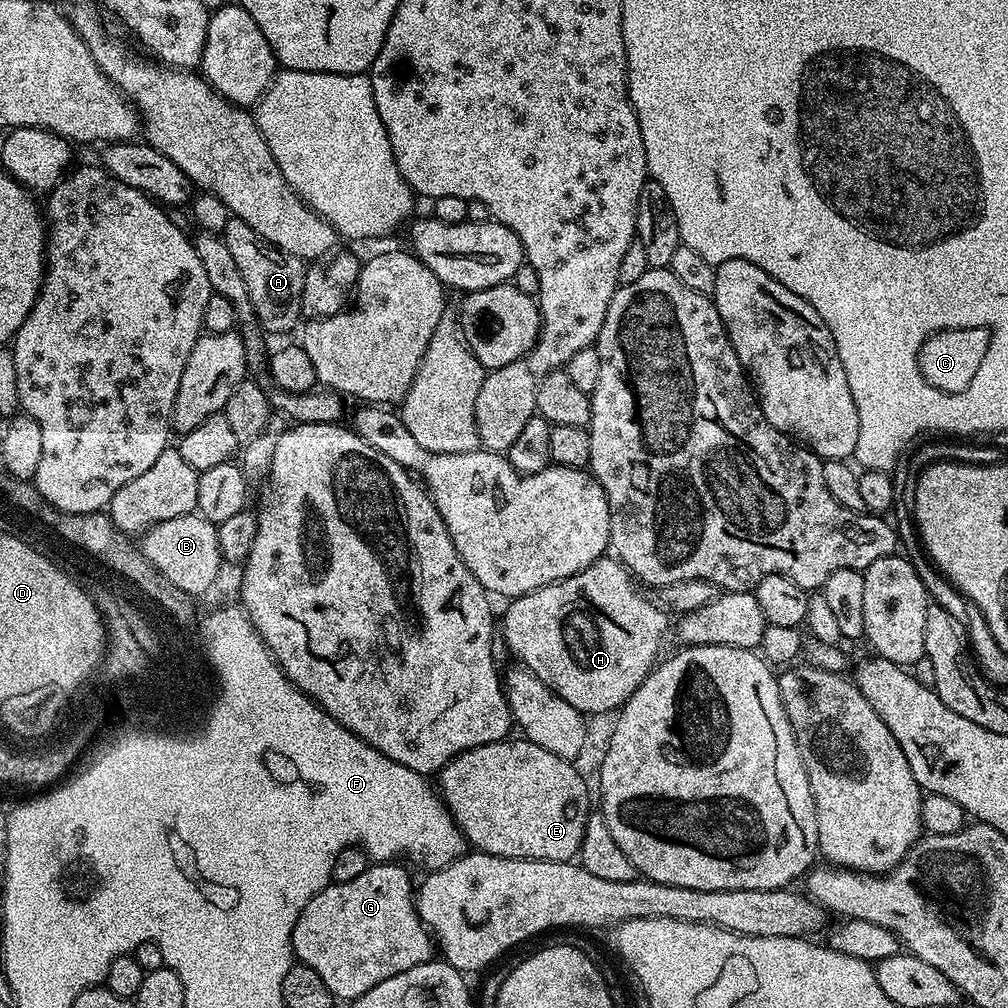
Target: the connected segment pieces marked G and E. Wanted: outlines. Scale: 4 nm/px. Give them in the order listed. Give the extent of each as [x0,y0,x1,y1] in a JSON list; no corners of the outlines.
[[292,862,434,1000],[438,738,590,861]]

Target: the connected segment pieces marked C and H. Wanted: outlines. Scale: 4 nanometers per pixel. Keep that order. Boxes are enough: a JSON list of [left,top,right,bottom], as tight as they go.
[[910,327,991,393],[504,558,670,717]]

